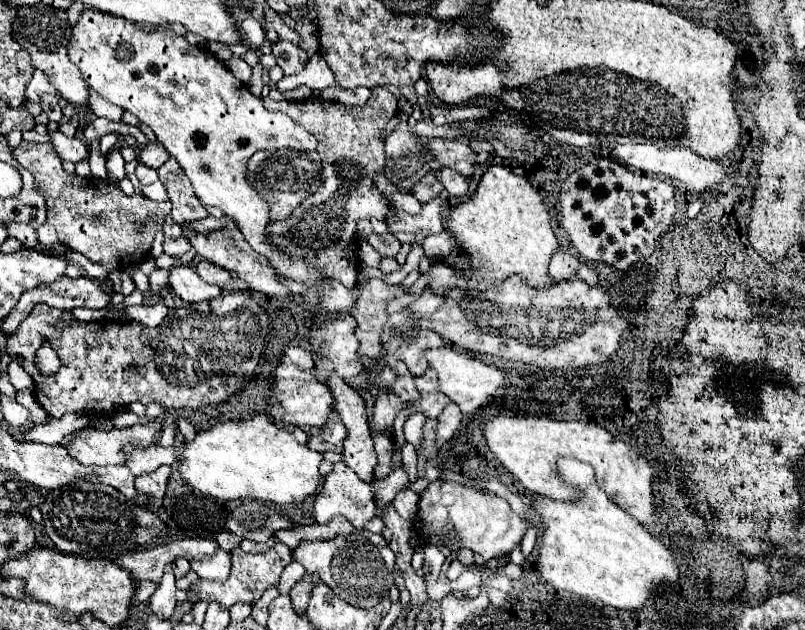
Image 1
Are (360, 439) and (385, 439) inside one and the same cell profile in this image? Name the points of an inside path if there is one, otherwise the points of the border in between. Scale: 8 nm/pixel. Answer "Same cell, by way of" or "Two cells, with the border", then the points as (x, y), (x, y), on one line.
Two cells, with the border (372, 430), (371, 436), (377, 453), (377, 465), (374, 471), (375, 481)

